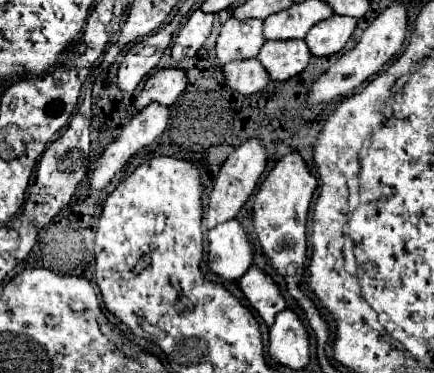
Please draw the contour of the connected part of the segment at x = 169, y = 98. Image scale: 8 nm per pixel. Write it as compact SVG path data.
M161 68L147 78L145 88L135 98L135 110L141 110L151 102L171 106L185 88L187 74L183 68Z

